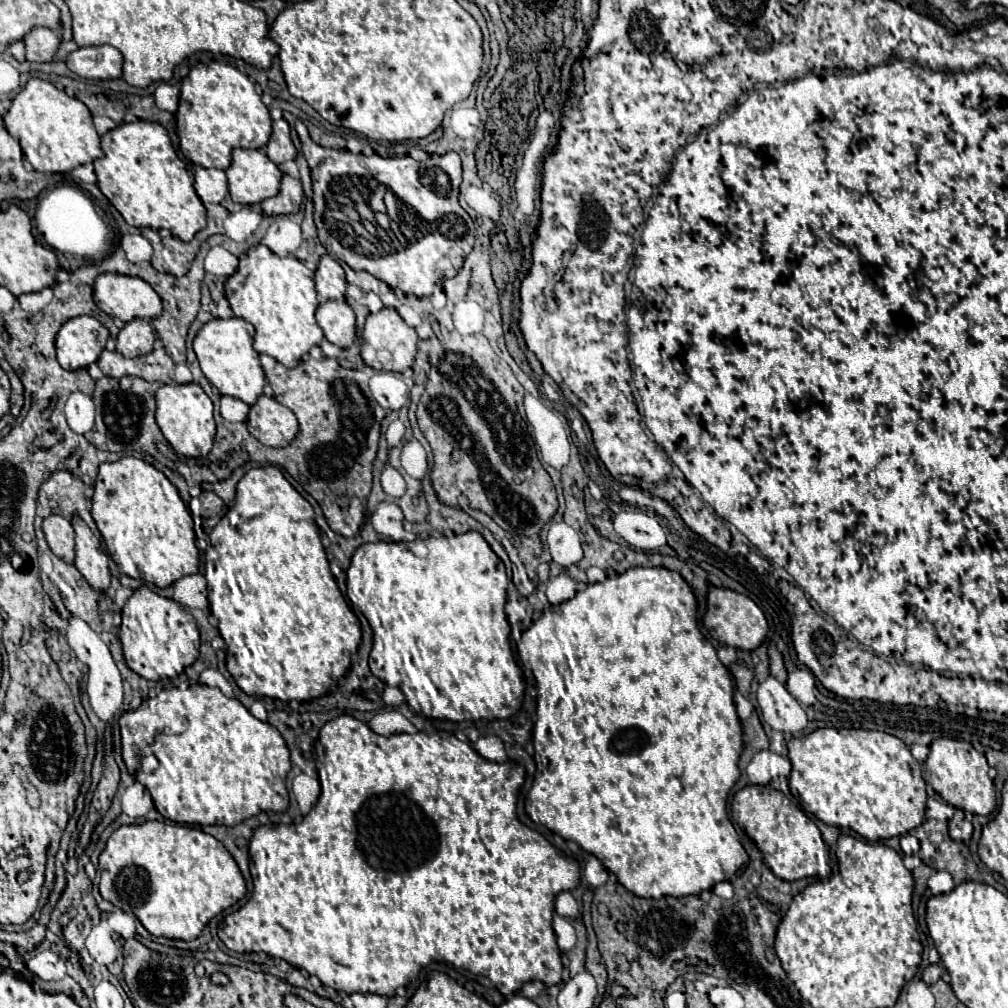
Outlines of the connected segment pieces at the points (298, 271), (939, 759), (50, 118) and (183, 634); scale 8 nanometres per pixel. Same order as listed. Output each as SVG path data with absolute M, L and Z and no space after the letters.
M266 245L248 249L240 255L238 271L226 281L226 299L236 317L254 325L254 349L286 367L296 367L324 339L314 319L320 305L314 289L314 271L306 269L294 255L278 257Z
M940 737L932 741L930 755L924 761L924 781L934 787L934 791L952 807L970 811L976 815L990 815L996 807L994 783L988 777L988 763L982 753L978 753L968 741Z
M36 77L28 79L26 87L14 97L10 111L4 115L4 125L8 133L18 139L26 159L40 173L66 173L102 157L100 135L92 125L88 107L76 97L58 91L52 83Z
M146 585L136 589L122 607L120 641L128 667L150 681L180 675L198 659L200 647L200 635L194 617L182 609L180 603L156 595Z

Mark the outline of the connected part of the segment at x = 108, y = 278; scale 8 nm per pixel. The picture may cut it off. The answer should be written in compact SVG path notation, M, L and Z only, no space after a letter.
M118 273L98 275L98 279L94 283L94 301L104 313L108 313L110 317L118 317L122 321L132 321L136 317L156 319L162 315L160 295L140 277L126 277L126 275L118 275Z

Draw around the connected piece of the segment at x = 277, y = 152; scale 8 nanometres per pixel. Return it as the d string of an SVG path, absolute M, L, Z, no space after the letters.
M284 119L274 121L272 129L274 131L272 131L272 137L270 137L268 145L266 145L266 155L276 165L282 165L282 163L286 163L290 159L296 159L298 153L296 153L296 147L294 147L292 139L290 139L290 127L288 127L288 123Z

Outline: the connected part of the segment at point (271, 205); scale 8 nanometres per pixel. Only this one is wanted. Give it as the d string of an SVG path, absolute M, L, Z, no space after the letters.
M284 175L282 177L282 187L276 197L270 197L262 201L262 213L272 217L272 215L294 215L300 211L300 203L304 199L302 193L302 183Z

